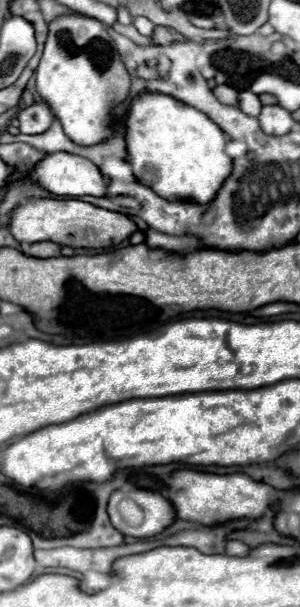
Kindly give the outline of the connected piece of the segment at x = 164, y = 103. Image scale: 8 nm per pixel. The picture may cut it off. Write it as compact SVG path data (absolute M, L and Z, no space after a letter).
M142 93L138 95L134 101L132 101L132 107L130 107L130 113L128 113L128 121L126 121L126 145L128 145L128 155L130 155L130 163L134 165L134 175L138 177L140 183L148 185L152 191L156 191L160 197L168 199L168 201L186 201L190 199L192 203L210 203L214 197L216 197L216 191L220 189L220 183L224 183L224 179L228 179L228 175L232 173L232 159L226 155L224 147L228 143L228 137L224 135L224 131L220 127L216 127L216 123L212 123L212 119L208 119L202 111L196 111L194 107L188 107L186 103L180 103L176 99L172 99L170 95L160 95L160 93Z

